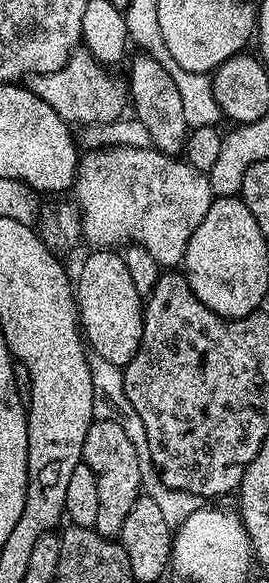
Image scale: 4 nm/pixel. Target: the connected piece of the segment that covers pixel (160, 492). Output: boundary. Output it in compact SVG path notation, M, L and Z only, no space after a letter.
M91 352L88 357L90 370L92 371L92 387L94 388L94 396L99 402L102 401L106 405L114 408L113 416L120 423L120 427L124 427L124 432L128 434L128 439L132 439L132 443L136 447L136 455L140 459L140 475L142 476L143 490L152 499L156 499L156 503L160 507L160 512L164 515L164 520L172 527L181 525L184 519L188 519L188 515L192 515L200 507L200 498L191 493L184 493L170 489L167 485L163 485L158 472L154 469L154 464L150 461L150 452L148 451L148 439L144 435L144 423L140 423L140 415L134 413L134 408L124 395L124 385L122 383L122 369L117 365L108 363L108 359L100 359L100 355Z

